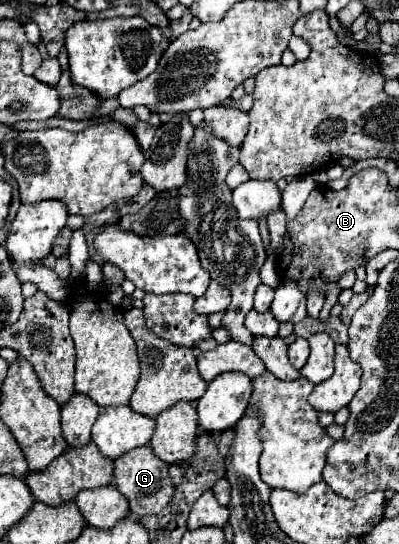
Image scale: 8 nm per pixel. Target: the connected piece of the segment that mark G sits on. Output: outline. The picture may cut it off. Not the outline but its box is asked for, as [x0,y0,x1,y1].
[113,447,175,519]

